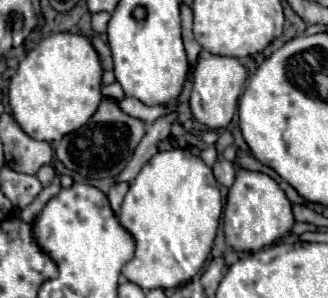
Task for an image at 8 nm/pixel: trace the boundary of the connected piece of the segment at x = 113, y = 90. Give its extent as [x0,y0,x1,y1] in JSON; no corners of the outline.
[101,82,125,101]

